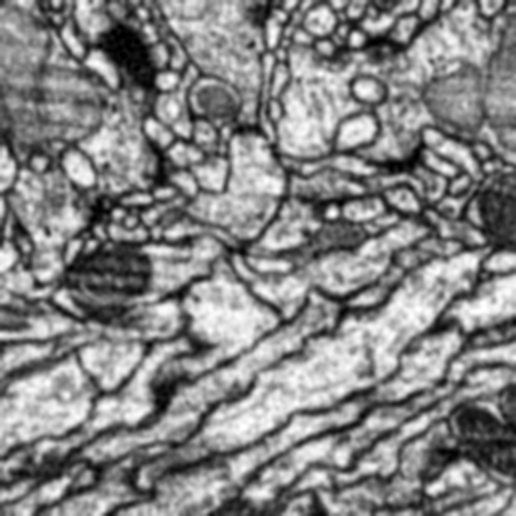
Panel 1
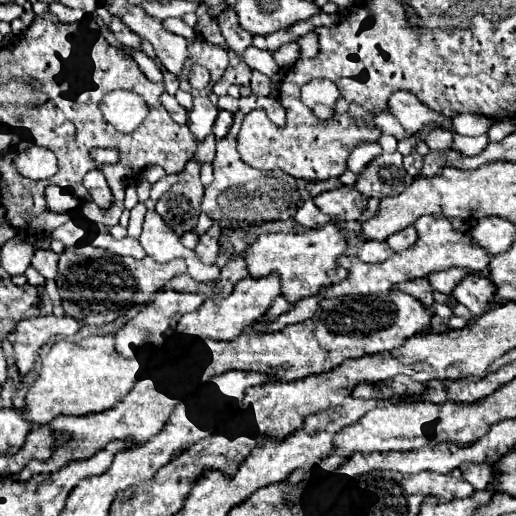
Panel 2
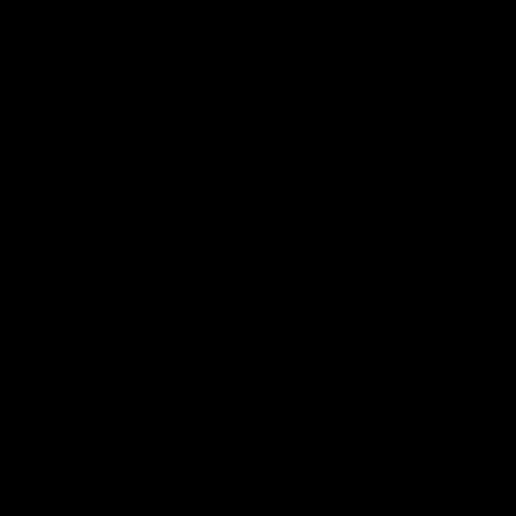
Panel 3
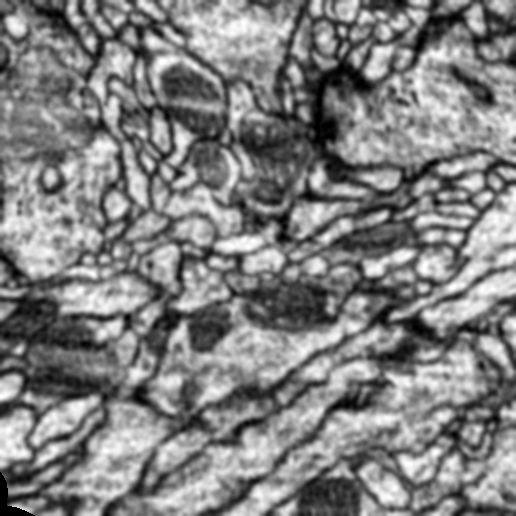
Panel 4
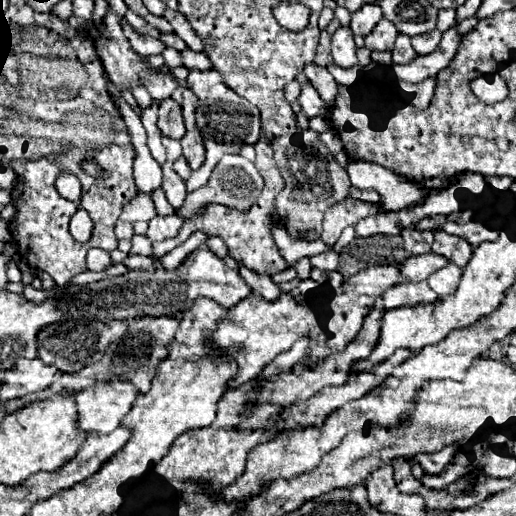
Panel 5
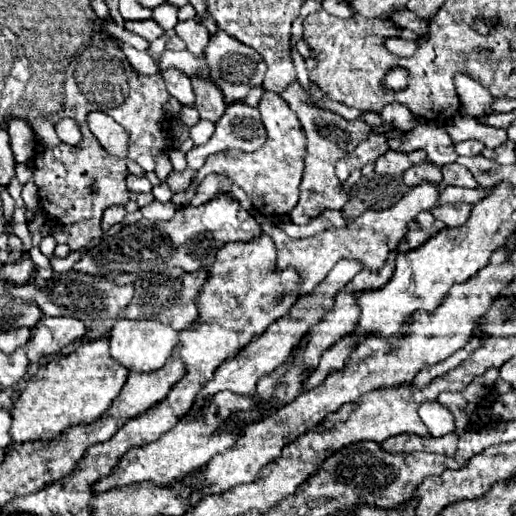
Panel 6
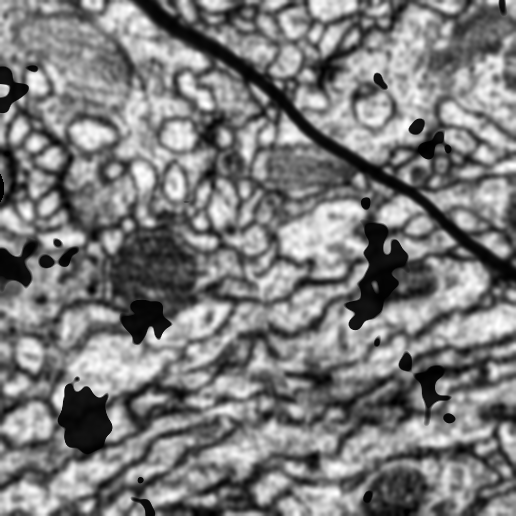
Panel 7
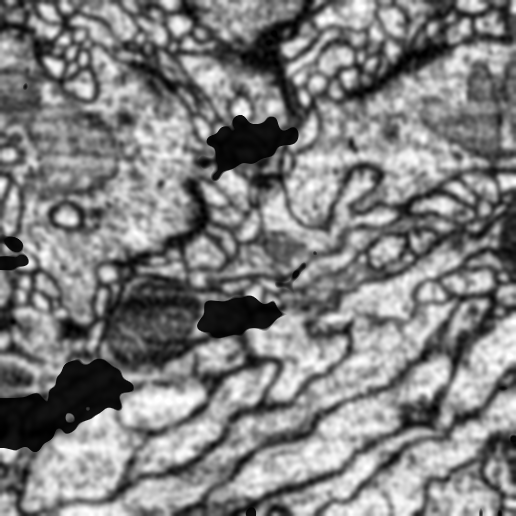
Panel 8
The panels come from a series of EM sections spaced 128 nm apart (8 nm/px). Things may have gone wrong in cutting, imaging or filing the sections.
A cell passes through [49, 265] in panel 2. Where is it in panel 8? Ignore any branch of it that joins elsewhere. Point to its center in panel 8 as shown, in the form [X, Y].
[109, 273]

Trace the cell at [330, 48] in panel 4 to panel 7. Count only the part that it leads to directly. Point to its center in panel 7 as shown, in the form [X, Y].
[336, 0]

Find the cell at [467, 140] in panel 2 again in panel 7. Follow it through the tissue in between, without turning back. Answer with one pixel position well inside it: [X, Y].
[484, 154]

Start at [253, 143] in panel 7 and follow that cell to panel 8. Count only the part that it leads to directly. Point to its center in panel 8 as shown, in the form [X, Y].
[229, 218]

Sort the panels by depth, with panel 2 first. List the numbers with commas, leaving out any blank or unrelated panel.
2, 7, 8, 1, 6, 5, 4

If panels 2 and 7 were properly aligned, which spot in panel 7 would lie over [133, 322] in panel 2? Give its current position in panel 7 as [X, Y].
[180, 312]

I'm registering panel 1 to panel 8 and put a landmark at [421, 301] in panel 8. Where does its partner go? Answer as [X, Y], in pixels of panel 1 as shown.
[397, 262]

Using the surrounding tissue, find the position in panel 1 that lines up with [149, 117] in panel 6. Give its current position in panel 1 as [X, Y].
[118, 151]

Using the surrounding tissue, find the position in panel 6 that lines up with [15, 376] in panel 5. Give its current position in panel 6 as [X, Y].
[38, 339]

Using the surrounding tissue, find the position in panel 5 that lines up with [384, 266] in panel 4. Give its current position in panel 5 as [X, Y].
[405, 278]

